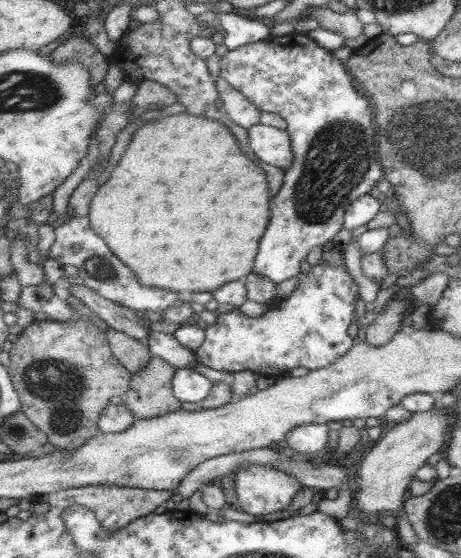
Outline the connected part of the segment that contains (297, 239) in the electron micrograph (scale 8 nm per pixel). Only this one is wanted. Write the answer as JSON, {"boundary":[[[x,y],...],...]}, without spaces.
{"boundary":[[[294,31],[280,37],[270,35],[268,38],[263,39],[262,42],[244,45],[243,47],[238,47],[236,50],[228,50],[219,62],[221,67],[219,76],[222,79],[225,79],[234,89],[243,93],[244,97],[249,98],[262,112],[277,113],[280,117],[283,117],[287,123],[285,130],[288,132],[290,138],[294,161],[292,161],[289,168],[282,169],[284,172],[282,187],[276,192],[276,195],[271,196],[270,207],[272,207],[272,215],[268,225],[269,228],[260,244],[258,256],[255,258],[255,268],[252,269],[254,275],[271,279],[278,285],[281,281],[286,281],[288,278],[298,276],[298,273],[301,271],[300,264],[302,260],[306,259],[313,249],[333,241],[334,236],[343,228],[343,217],[348,206],[359,197],[369,193],[372,187],[376,186],[380,179],[383,179],[383,167],[378,162],[380,156],[376,153],[376,149],[366,149],[366,145],[372,147],[372,145],[370,145],[372,141],[368,141],[368,139],[372,139],[372,135],[374,135],[374,129],[372,129],[372,113],[370,113],[371,103],[358,89],[356,81],[346,70],[344,62],[338,60],[336,56],[334,56],[334,52],[319,47],[306,33],[303,34]]]}

